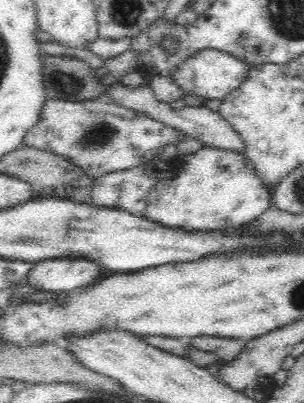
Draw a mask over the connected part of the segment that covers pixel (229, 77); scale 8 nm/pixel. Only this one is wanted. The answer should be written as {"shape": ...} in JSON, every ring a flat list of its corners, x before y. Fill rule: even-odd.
{"shape":[[208,48,186,59,176,71,170,71,168,76,184,90,184,93,212,101,212,99,224,99,242,85,246,81,248,69,246,62,240,61,237,57]]}

